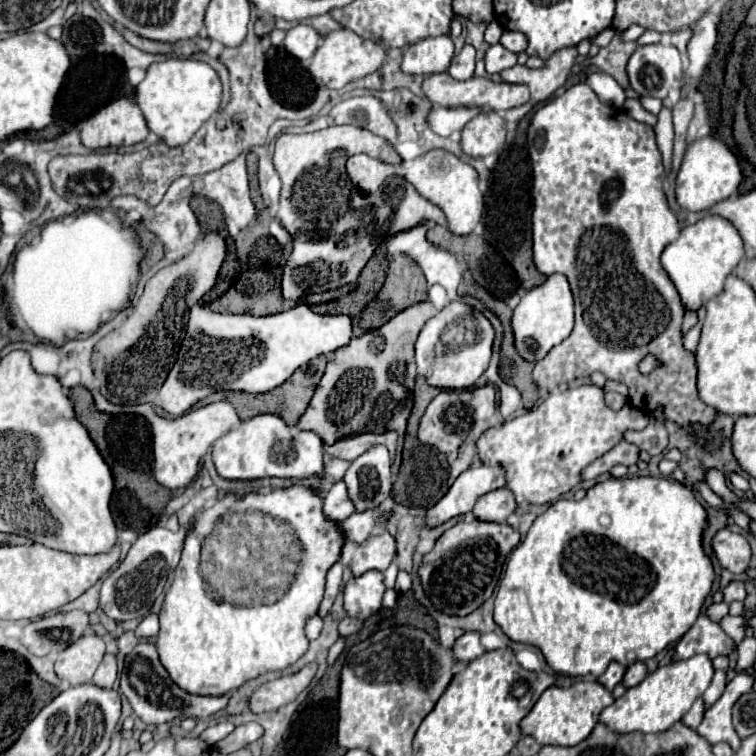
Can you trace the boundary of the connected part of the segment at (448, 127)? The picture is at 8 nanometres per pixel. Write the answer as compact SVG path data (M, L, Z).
M436 105L428 115L428 123L430 123L432 131L436 131L442 137L448 137L454 131L462 131L464 125L468 123L468 119L472 119L474 115L478 115L482 111L484 111L484 107L442 107L442 105Z

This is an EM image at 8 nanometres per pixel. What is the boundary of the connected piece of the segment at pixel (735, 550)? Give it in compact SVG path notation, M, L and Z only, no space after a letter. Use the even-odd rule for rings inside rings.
M720 529L716 533L714 553L716 553L718 561L722 563L722 567L736 575L746 573L750 559L752 559L752 549L750 549L746 537L732 533L730 529Z

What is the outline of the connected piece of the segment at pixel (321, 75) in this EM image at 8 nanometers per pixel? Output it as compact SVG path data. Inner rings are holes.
M338 29L324 37L322 45L318 47L318 51L312 59L310 73L318 85L326 85L330 89L342 89L350 81L362 79L362 77L378 71L384 65L386 57L388 57L388 53L382 43L372 41L372 39L362 39L354 31L348 31L348 29Z

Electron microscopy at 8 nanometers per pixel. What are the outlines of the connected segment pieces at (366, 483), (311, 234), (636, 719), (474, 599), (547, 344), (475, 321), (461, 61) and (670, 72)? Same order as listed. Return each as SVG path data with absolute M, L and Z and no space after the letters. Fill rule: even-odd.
M374 445L354 459L344 481L348 485L350 499L356 503L356 511L378 507L392 491L390 453L386 445Z
M354 125L326 127L302 135L284 133L276 139L274 167L282 179L278 219L294 239L294 251L282 277L284 299L300 299L308 293L322 293L356 283L360 271L384 239L428 221L446 225L444 211L424 199L402 177L386 179L372 195L336 193L336 187L350 187L344 165L356 153L366 153L384 163L400 161L400 155L386 139ZM336 167L344 171L342 177L336 177Z
M706 653L694 655L690 659L672 661L650 673L640 685L628 689L620 699L600 713L600 721L618 733L640 731L640 733L660 733L670 729L680 721L692 707L692 703L704 695L714 677L712 659Z
M474 519L472 523L460 521L456 523L452 529L448 529L434 545L434 549L424 555L422 565L420 565L420 577L422 577L422 585L424 591L428 591L430 601L434 603L436 609L440 609L442 613L448 615L468 615L474 609L478 609L494 591L500 573L504 569L504 563L508 559L508 555L514 551L514 547L520 543L520 531L508 523L492 523L492 521L480 521Z
M562 273L550 275L542 285L530 289L512 315L512 327L518 353L528 361L540 361L554 345L562 343L574 327L574 297L568 279Z
M452 301L422 327L416 341L418 373L438 389L470 389L488 369L494 347L494 327L484 313L474 311L464 301Z
M464 45L464 49L452 59L448 73L454 79L470 79L474 75L474 63L476 63L476 49L472 45Z
M666 43L642 45L628 61L628 77L636 93L664 99L670 89L684 85L682 55Z

